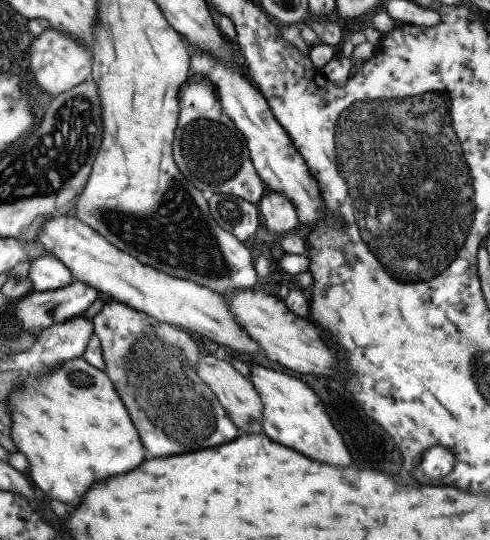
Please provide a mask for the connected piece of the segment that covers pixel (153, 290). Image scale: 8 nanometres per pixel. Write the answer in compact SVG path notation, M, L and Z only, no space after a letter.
M58 215L46 221L38 231L37 240L44 245L46 253L59 258L69 268L74 280L109 294L115 301L159 321L187 327L219 345L258 357L259 361L268 358L254 339L248 336L245 328L237 323L221 294L139 263L138 259L117 249L108 239L75 216Z

